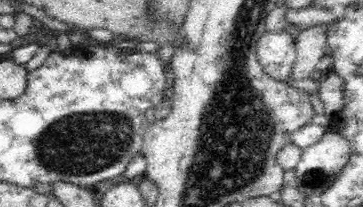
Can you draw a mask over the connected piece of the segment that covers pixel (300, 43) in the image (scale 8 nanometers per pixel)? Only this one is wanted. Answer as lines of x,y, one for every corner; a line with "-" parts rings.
311,29
301,32
296,38
297,59
290,77
295,79
307,78
316,70
319,59
326,55
327,32

